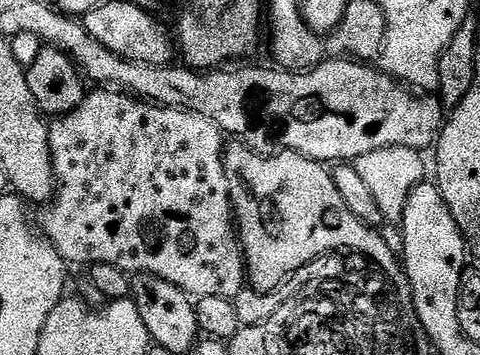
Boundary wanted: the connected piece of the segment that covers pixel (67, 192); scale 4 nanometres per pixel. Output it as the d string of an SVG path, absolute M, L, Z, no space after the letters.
M94 88L83 97L82 103L79 104L75 110L67 114L55 117L49 123L50 127L50 155L52 156L52 164L54 165L54 196L49 203L48 208L42 214L42 230L45 241L54 246L58 255L67 262L78 266L86 266L85 268L93 268L95 266L115 266L121 270L126 271L127 275L133 276L136 274L151 274L160 280L168 280L168 284L176 284L176 288L180 288L184 293L193 296L195 299L207 298L208 296L216 296L217 298L228 298L233 300L235 296L247 285L248 279L246 277L246 260L242 252L242 244L236 233L236 223L230 205L230 185L226 179L226 160L224 157L224 135L218 129L216 124L212 124L212 120L208 120L199 114L193 114L187 110L177 110L171 106L156 106L153 102L139 100L125 92L115 92L110 88Z

